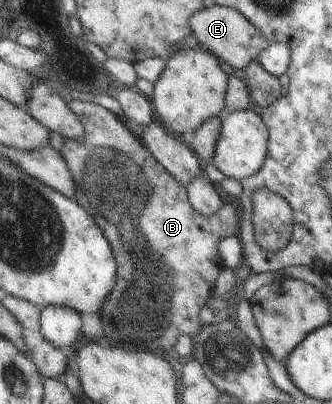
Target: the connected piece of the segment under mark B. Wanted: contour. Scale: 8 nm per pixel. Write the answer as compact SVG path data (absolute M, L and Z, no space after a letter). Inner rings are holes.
M73 99L69 105L69 109L79 117L79 121L81 121L81 125L83 125L83 129L85 129L85 135L83 135L81 139L65 139L65 143L60 151L78 189L75 193L75 203L77 203L93 221L97 221L97 227L103 229L103 233L105 233L105 237L109 239L113 253L115 253L115 259L117 259L117 283L115 283L113 293L107 297L107 301L105 301L105 305L103 305L103 309L100 313L103 327L105 327L103 333L109 337L109 341L107 342L111 342L112 344L129 343L129 351L157 351L157 349L159 349L159 351L169 351L169 349L179 341L181 335L193 337L201 331L202 325L199 324L199 311L206 305L213 291L213 287L215 287L215 281L217 281L221 269L224 269L224 263L219 253L219 243L221 243L223 239L227 239L227 237L235 236L236 231L240 228L240 215L236 212L237 206L225 204L213 216L201 215L201 213L191 207L187 190L182 184L155 159L155 156L142 139L131 133L129 129L127 129L127 124L121 121L115 113L97 103L80 101L79 99Z

